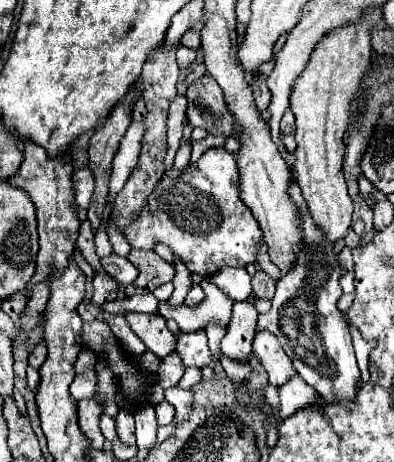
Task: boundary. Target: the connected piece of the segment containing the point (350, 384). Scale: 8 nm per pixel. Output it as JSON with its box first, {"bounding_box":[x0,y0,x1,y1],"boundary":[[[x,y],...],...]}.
{"bounding_box":[257,181,359,403],"boundary":[[[297,181],[289,185],[289,195],[299,207],[301,227],[303,227],[303,253],[297,267],[277,283],[273,297],[273,307],[269,313],[259,315],[257,329],[271,331],[285,353],[291,357],[297,373],[307,385],[311,385],[325,403],[353,401],[359,387],[359,367],[355,351],[351,345],[351,335],[345,317],[337,309],[337,299],[341,297],[339,287],[339,267],[333,257],[333,245],[325,241],[321,229],[313,223],[307,203],[301,195]]]}

